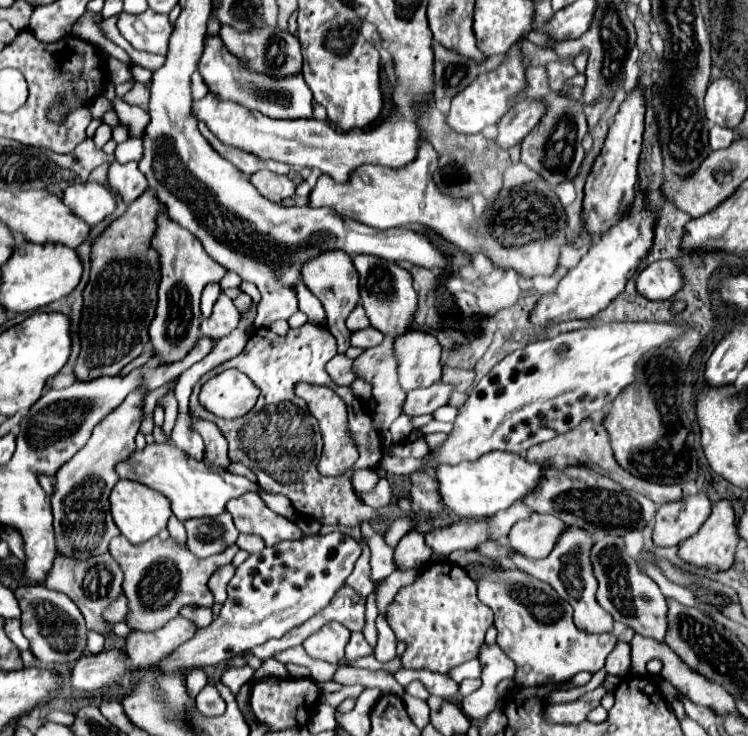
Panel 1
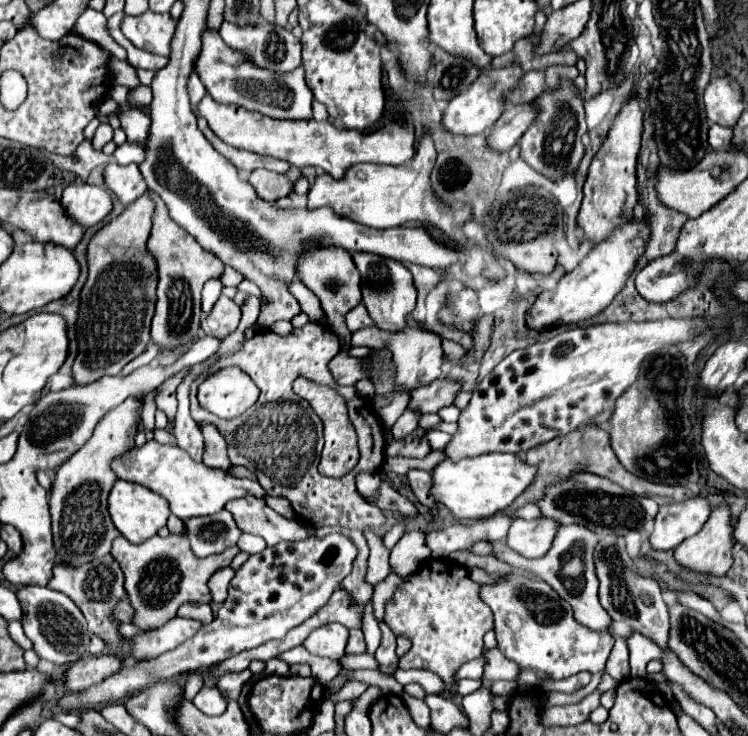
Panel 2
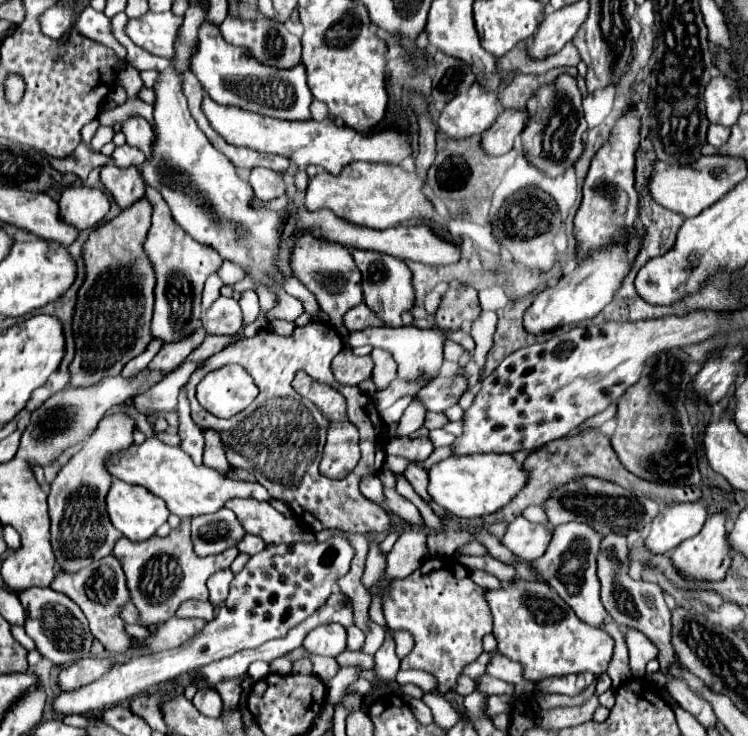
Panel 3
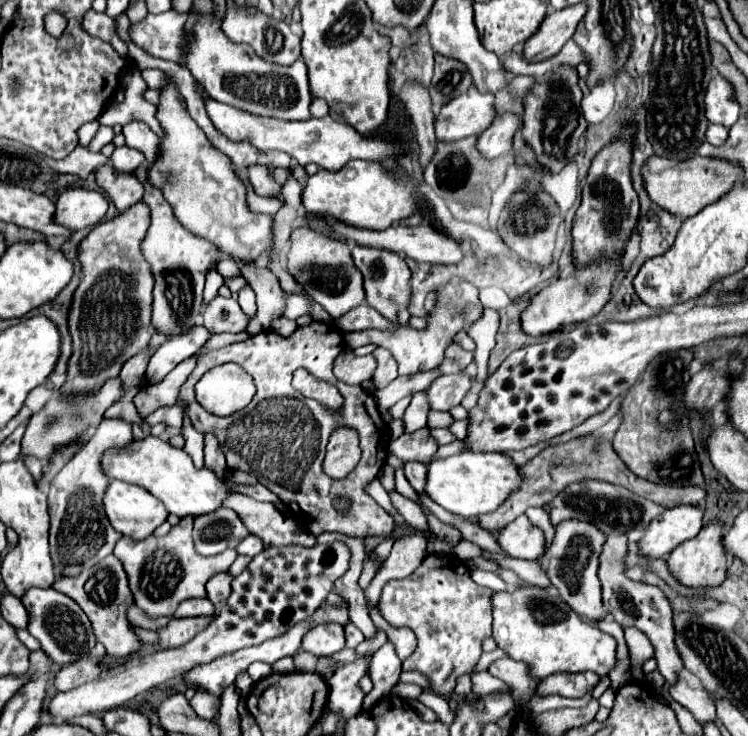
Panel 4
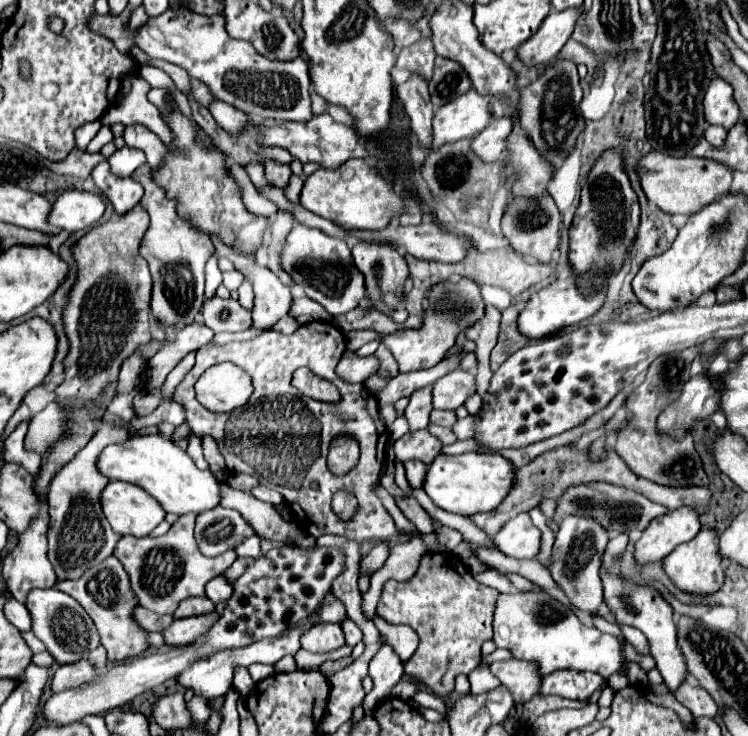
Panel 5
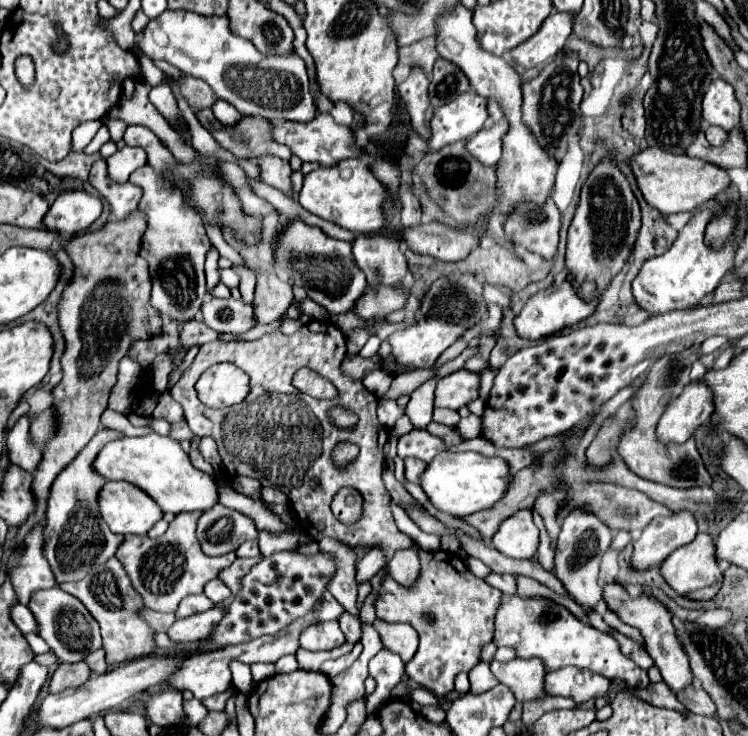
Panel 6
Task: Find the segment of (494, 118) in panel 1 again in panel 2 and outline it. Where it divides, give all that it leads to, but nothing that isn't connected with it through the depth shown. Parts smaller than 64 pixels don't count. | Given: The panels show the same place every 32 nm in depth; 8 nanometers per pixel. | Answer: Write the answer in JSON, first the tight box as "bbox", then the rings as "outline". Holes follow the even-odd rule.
{"bbox":[442,66,522,137],"outline":[[[518,66],[484,72],[482,76],[478,76],[478,80],[464,94],[458,94],[458,96],[454,96],[454,100],[450,100],[450,104],[442,116],[442,128],[448,130],[450,134],[456,134],[456,136],[484,134],[485,137],[488,137],[494,130],[494,122],[500,118],[500,114],[504,110],[502,96],[512,86],[516,86],[520,76],[522,76],[522,70]]]}

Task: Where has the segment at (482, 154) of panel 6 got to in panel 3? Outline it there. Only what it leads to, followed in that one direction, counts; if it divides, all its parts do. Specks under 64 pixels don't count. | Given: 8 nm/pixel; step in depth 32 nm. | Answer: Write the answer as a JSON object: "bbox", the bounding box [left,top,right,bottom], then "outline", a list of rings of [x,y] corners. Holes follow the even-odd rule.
{"bbox":[482,110,526,156],"outline":[[[504,110],[498,120],[482,134],[482,150],[490,156],[506,154],[514,148],[516,136],[526,126],[526,110]]]}

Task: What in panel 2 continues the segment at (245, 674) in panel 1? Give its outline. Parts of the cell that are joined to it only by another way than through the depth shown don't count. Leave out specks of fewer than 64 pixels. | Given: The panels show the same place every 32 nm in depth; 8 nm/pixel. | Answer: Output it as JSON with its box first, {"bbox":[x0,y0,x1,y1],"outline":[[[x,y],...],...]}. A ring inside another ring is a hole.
{"bbox":[216,670,252,700],"outline":[[[244,670],[244,672],[240,672],[240,674],[222,676],[222,678],[216,682],[216,686],[218,686],[218,690],[222,692],[222,696],[224,696],[226,700],[238,700],[244,682],[248,682],[250,678],[252,678],[250,670]]]}

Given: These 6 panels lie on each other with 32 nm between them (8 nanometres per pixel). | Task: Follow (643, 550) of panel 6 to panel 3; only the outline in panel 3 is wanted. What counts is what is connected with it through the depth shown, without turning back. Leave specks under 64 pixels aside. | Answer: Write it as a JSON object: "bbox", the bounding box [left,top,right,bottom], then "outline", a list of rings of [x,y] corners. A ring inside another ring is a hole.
{"bbox":[644,504,706,554],"outline":[[[674,504],[664,506],[652,520],[652,528],[644,540],[644,546],[652,554],[668,554],[680,542],[696,536],[706,522],[706,506],[698,504]]]}

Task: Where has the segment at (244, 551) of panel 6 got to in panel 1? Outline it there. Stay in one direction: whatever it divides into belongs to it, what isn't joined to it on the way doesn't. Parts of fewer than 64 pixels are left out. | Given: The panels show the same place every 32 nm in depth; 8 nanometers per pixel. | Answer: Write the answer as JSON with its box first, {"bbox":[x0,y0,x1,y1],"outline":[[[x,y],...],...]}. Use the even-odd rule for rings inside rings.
{"bbox":[238,534,266,554],"outline":[[[240,534],[238,538],[238,548],[246,550],[248,554],[254,554],[254,552],[262,552],[262,548],[266,546],[264,540],[260,536],[254,536],[254,534]]]}

